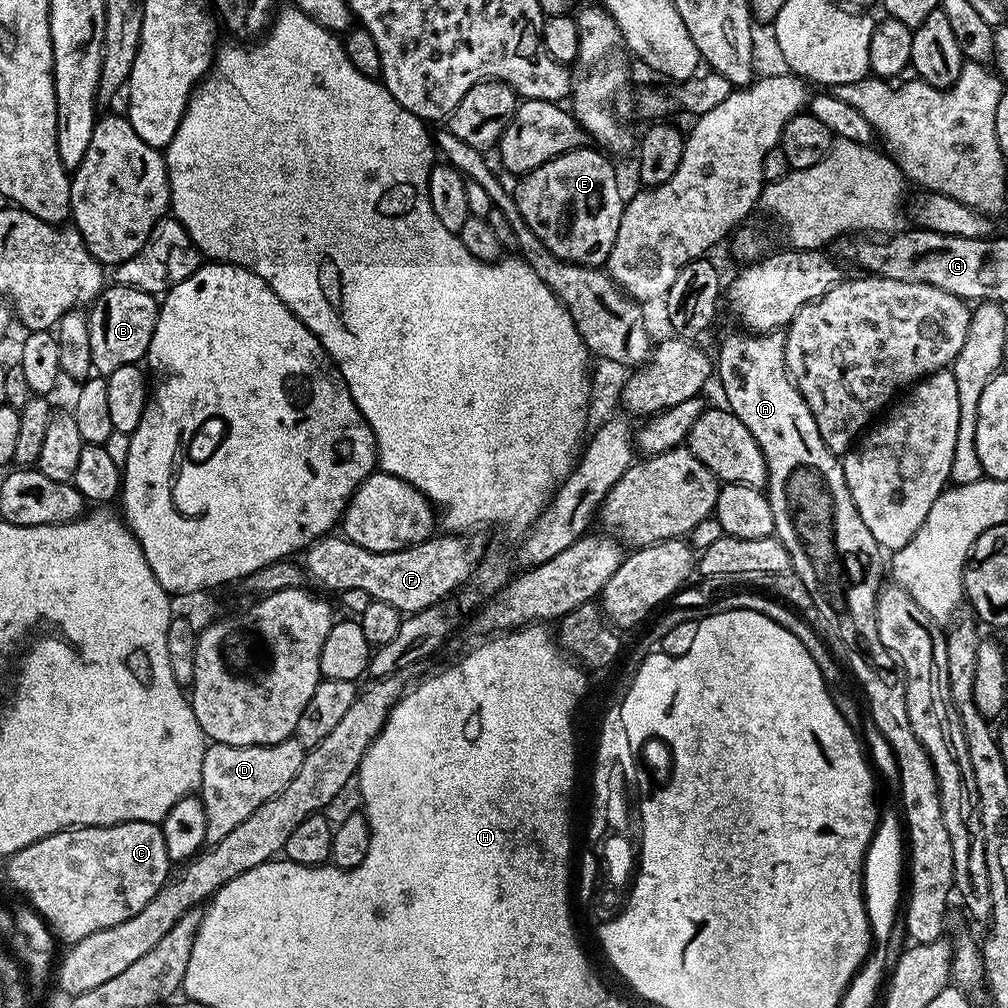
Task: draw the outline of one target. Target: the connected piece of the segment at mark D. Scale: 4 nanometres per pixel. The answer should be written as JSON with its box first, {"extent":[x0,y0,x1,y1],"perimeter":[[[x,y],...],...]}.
{"extent":[198,738,306,844],"perimeter":[[[294,738],[270,746],[226,746],[209,743],[202,758],[202,778],[198,795],[206,810],[206,841],[216,844],[234,826],[242,826],[262,802],[286,790],[290,778],[298,774],[306,749]]]}

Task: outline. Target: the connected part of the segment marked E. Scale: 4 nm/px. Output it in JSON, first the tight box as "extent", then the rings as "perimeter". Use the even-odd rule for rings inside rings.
{"extent":[514,147,626,268],"perimeter":[[[591,147],[575,148],[538,166],[533,172],[523,173],[519,177],[520,185],[514,188],[518,210],[522,210],[522,218],[526,218],[530,230],[534,230],[534,234],[538,234],[538,238],[542,238],[542,242],[546,242],[558,258],[569,260],[572,264],[585,264],[588,268],[607,265],[614,238],[618,238],[618,226],[626,203],[625,197],[620,197],[620,184],[616,181],[611,162],[607,160],[609,157]]]}

